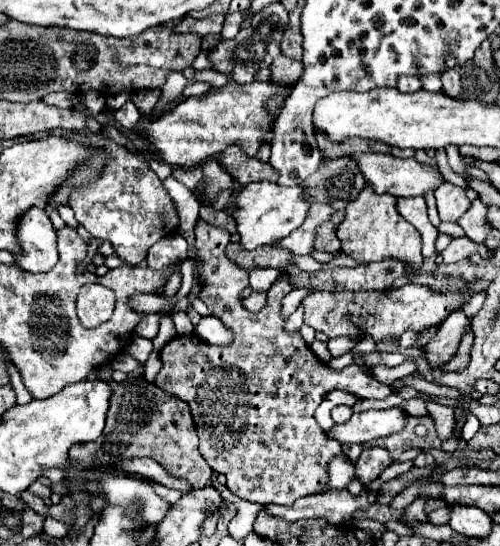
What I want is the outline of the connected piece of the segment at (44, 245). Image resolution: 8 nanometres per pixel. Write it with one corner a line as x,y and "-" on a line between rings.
32,207
20,217
18,243
22,253
16,255
18,267
30,273
46,273
58,263
56,231
44,209

